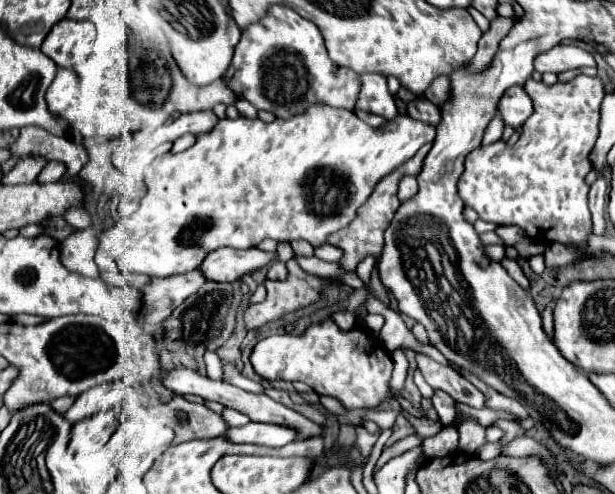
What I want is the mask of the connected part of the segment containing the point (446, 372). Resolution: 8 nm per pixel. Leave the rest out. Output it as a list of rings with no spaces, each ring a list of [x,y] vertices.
[[[417,355],[417,365],[425,381],[433,389],[441,389],[449,393],[457,403],[467,403],[469,407],[475,407],[475,409],[481,409],[485,405],[485,395],[473,383],[469,383],[465,377],[453,371],[451,367],[439,365],[425,355]]]

